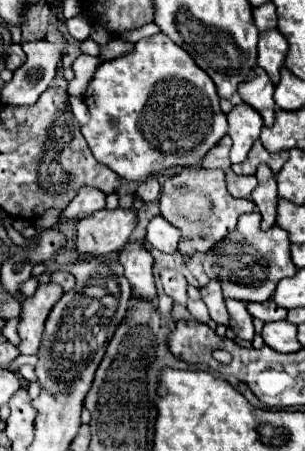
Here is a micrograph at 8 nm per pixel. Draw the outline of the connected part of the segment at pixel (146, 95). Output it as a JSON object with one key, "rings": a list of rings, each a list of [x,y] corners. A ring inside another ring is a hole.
{"rings":[[[163,33],[137,41],[131,53],[103,61],[89,83],[83,101],[89,107],[91,121],[81,127],[81,133],[93,157],[113,169],[121,179],[135,183],[157,177],[169,167],[197,167],[203,157],[227,135],[227,117],[219,109],[219,97],[213,81],[209,81],[209,75],[205,75],[203,69],[197,69],[185,49],[173,45],[173,41],[169,41]],[[109,117],[115,117],[117,123],[111,125]]]}

